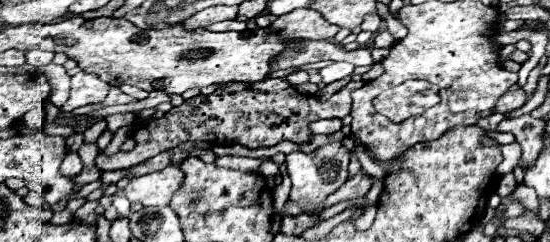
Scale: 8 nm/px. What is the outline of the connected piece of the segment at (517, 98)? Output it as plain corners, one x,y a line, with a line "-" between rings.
515,90
515,92
505,92
497,104
495,104
495,112
501,112
501,114
507,114
511,110
517,110
521,108
523,104
527,102
527,94
523,90

